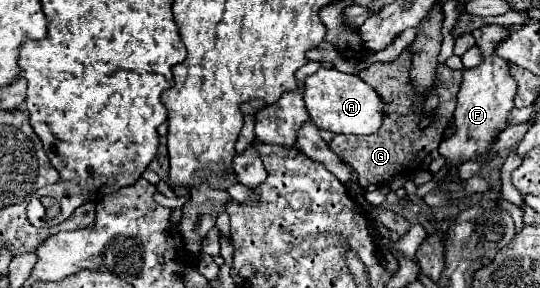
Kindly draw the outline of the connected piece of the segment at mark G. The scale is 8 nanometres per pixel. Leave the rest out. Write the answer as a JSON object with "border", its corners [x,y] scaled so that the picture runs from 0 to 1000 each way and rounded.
{"border":[[[744,181],[730,215],[711,222],[711,215],[696,215],[685,236],[678,236],[674,250],[667,250],[667,271],[674,285],[681,285],[700,333],[711,354],[711,424],[704,438],[700,458],[685,465],[685,472],[637,472],[626,465],[619,472],[619,486],[611,493],[611,521],[622,528],[626,542],[633,542],[633,556],[641,556],[667,611],[667,646],[681,653],[689,639],[704,646],[733,611],[756,604],[759,590],[770,590],[770,576],[781,569],[781,556],[815,507],[819,493],[819,458],[830,438],[830,417],[841,396],[841,368],[844,368],[844,326],[848,326],[848,299],[856,278],[856,250],[833,243],[830,229],[811,229],[811,264],[815,264],[815,292],[800,299],[811,313],[815,326],[815,368],[807,375],[800,424],[789,451],[774,444],[774,424],[781,410],[781,382],[767,375],[767,299],[756,278],[756,236],[759,236],[759,181]]]}

